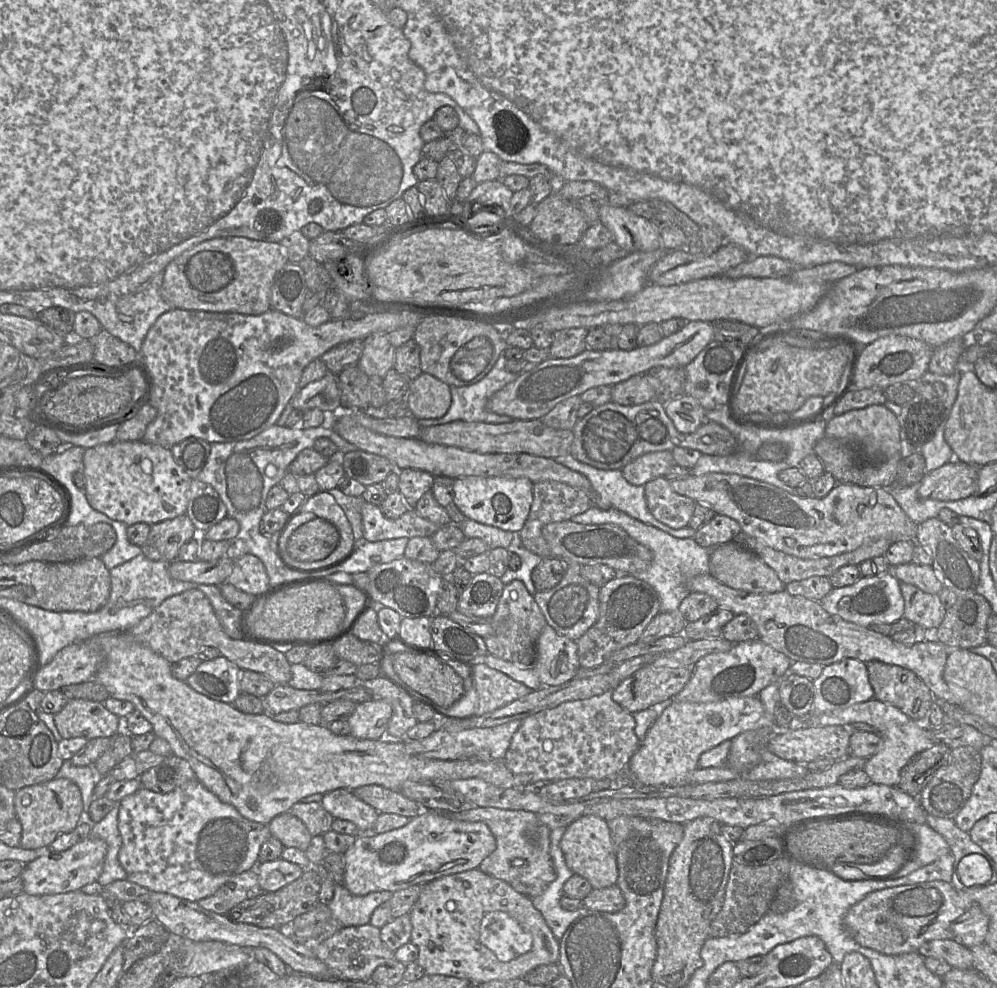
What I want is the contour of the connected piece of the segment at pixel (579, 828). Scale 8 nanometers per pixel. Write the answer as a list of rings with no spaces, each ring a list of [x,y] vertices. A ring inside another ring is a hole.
[[[595,815],[581,816],[566,828],[560,842],[560,848],[568,868],[574,874],[587,879],[593,889],[602,889],[616,885],[618,879],[616,847],[605,820]]]

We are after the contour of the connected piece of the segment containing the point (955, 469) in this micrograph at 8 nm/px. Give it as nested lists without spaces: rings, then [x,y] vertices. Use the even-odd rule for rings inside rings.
[[[953,460],[927,473],[918,490],[922,499],[956,501],[974,495],[979,467]]]

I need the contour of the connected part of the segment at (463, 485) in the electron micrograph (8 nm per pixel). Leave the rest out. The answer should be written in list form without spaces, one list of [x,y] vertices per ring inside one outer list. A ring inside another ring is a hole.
[[[461,477],[454,479],[454,503],[470,520],[519,533],[533,502],[533,483],[528,478]]]

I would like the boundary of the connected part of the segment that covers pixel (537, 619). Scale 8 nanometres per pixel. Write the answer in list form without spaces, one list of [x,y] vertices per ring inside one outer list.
[[[514,580],[504,586],[491,620],[493,633],[484,639],[487,652],[519,667],[533,667],[536,660],[537,640],[546,621],[533,595],[529,594],[523,582]]]

